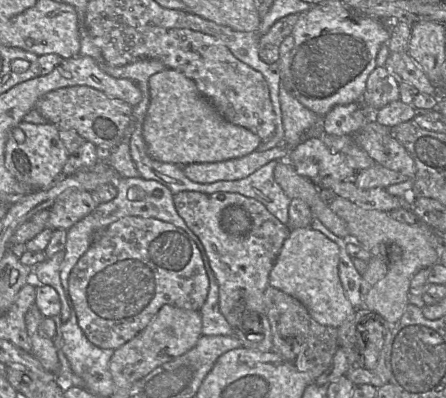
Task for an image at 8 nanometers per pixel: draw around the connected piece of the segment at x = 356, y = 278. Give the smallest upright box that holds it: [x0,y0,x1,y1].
[311,218,363,308]

